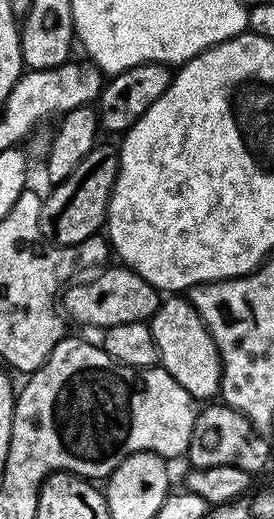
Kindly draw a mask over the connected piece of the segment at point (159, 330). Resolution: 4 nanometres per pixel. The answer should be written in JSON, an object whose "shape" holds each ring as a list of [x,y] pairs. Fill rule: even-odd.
{"shape":[[[168,297],[153,313],[150,326],[154,333],[154,345],[158,345],[159,366],[163,367],[193,400],[212,401],[219,396],[222,381],[222,361],[214,337],[208,326],[194,309],[191,301],[184,297]]]}

